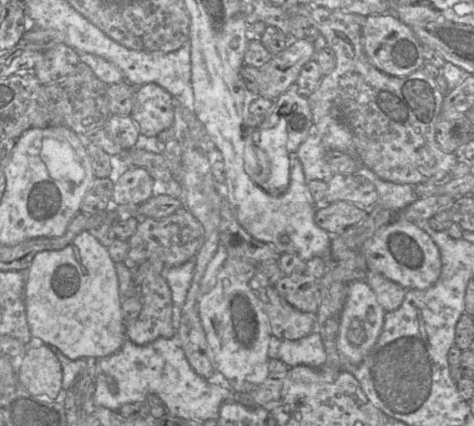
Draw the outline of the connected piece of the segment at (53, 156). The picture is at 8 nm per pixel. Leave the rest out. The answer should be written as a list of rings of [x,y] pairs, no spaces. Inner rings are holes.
[[[46,138],[40,155],[52,177],[73,184],[78,184],[83,179],[84,168],[69,142]]]

